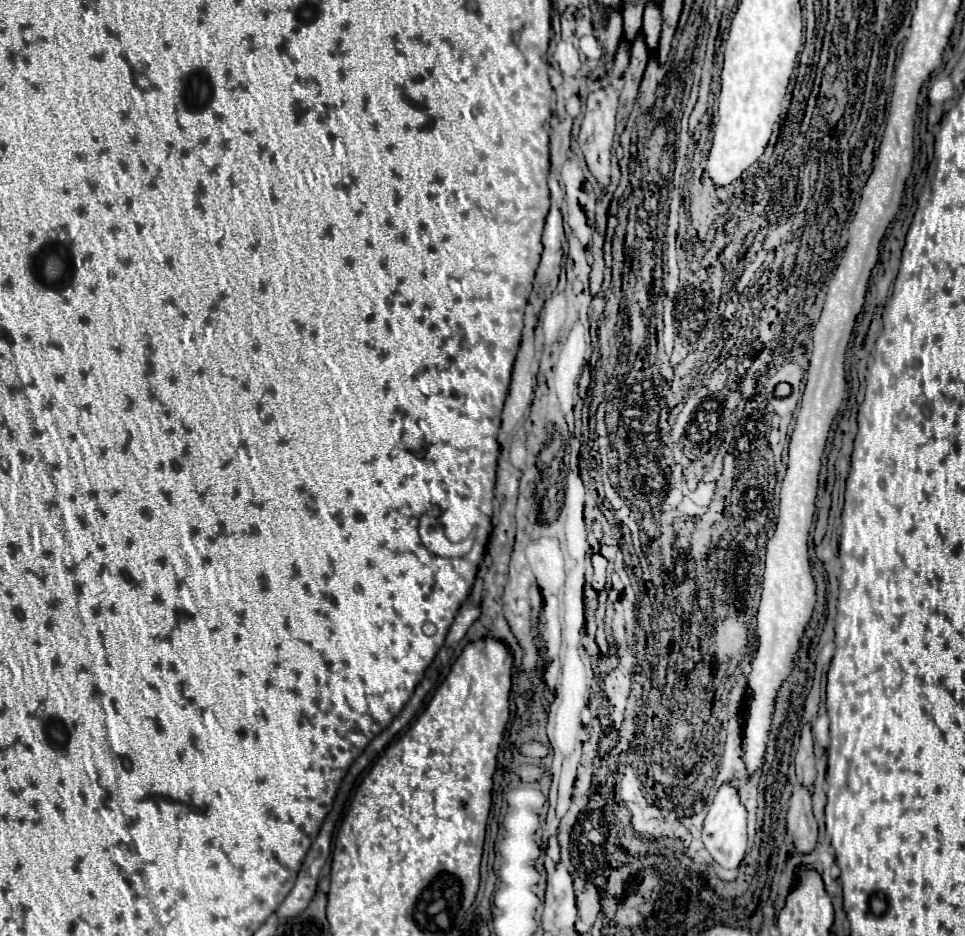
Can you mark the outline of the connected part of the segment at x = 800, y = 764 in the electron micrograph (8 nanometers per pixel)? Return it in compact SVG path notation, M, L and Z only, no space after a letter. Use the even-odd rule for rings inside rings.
M805 723L801 727L801 739L799 739L797 755L795 755L795 767L797 767L799 783L805 787L811 787L815 781L815 757L813 757L813 739L811 739L809 723Z

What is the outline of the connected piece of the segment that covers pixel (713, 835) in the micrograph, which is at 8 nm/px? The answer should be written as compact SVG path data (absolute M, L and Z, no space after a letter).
M723 783L707 811L707 817L703 821L703 843L707 851L717 851L715 861L723 865L725 869L737 869L739 863L745 857L747 849L747 809L741 803L739 789L731 783Z

